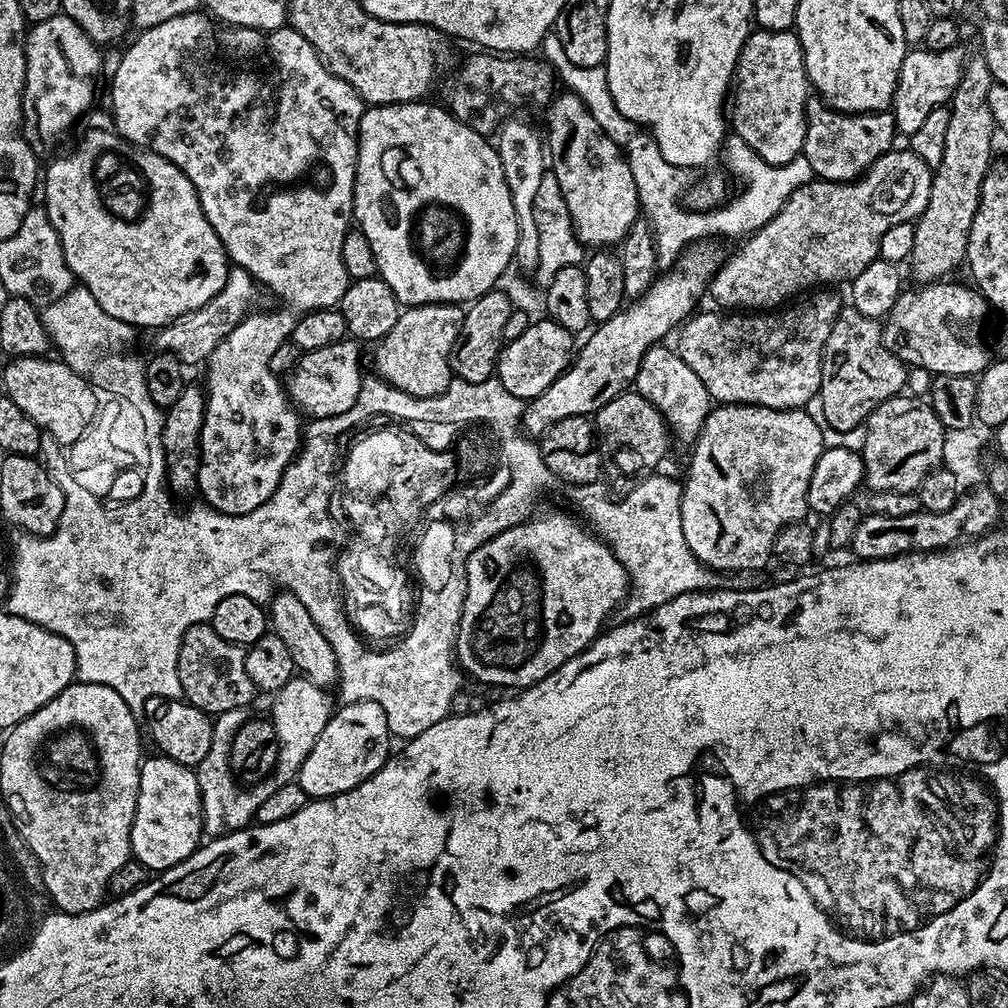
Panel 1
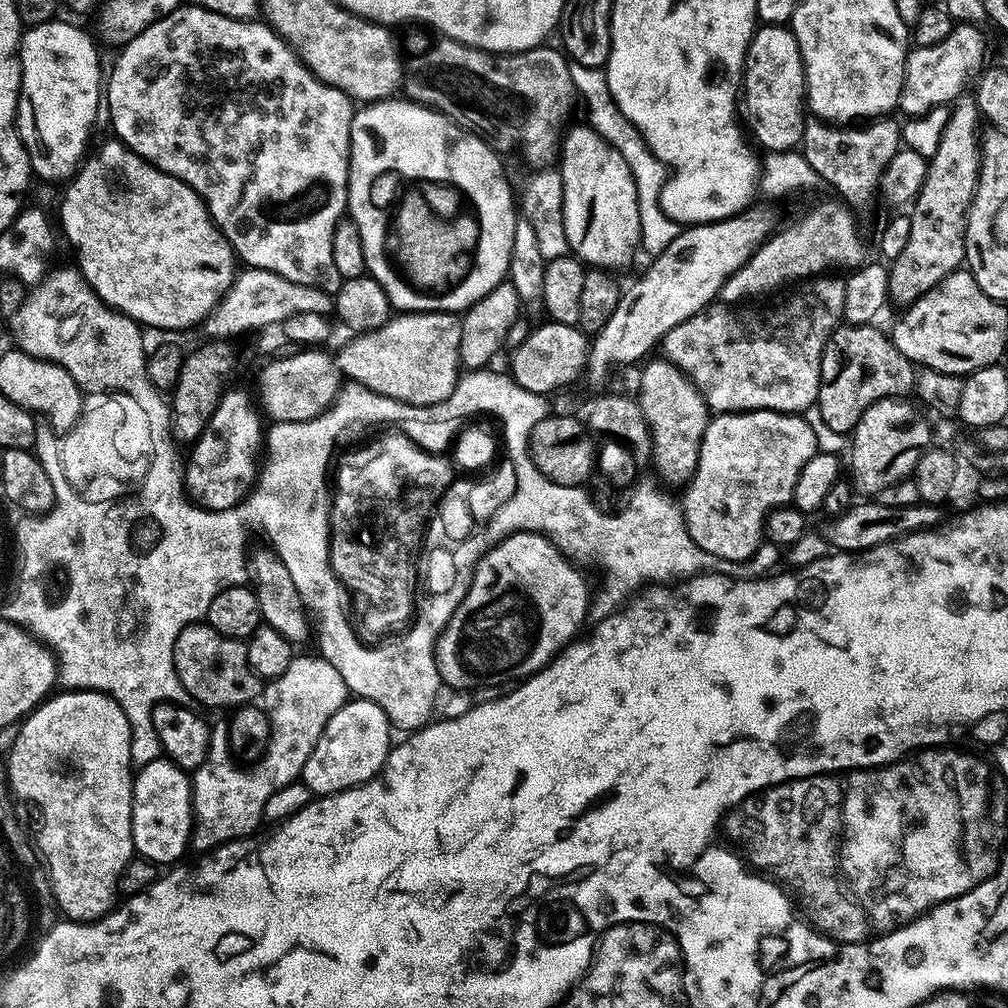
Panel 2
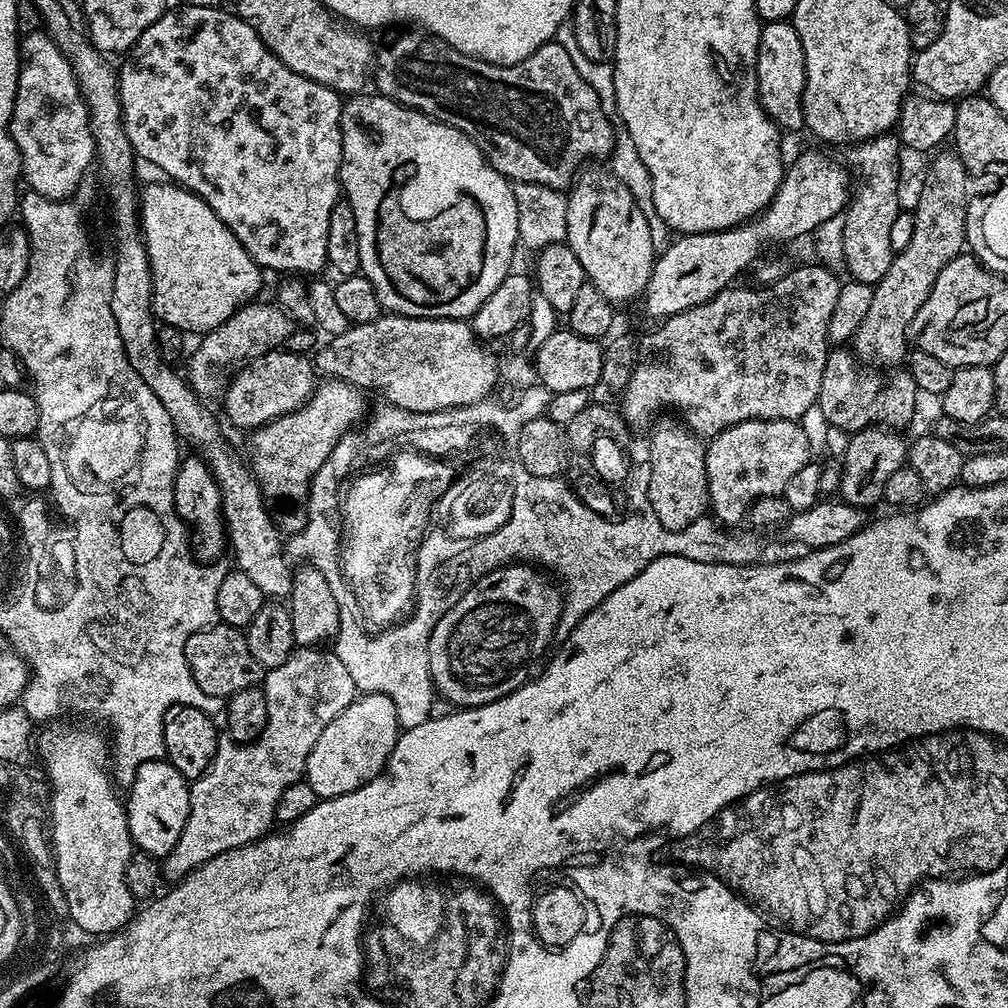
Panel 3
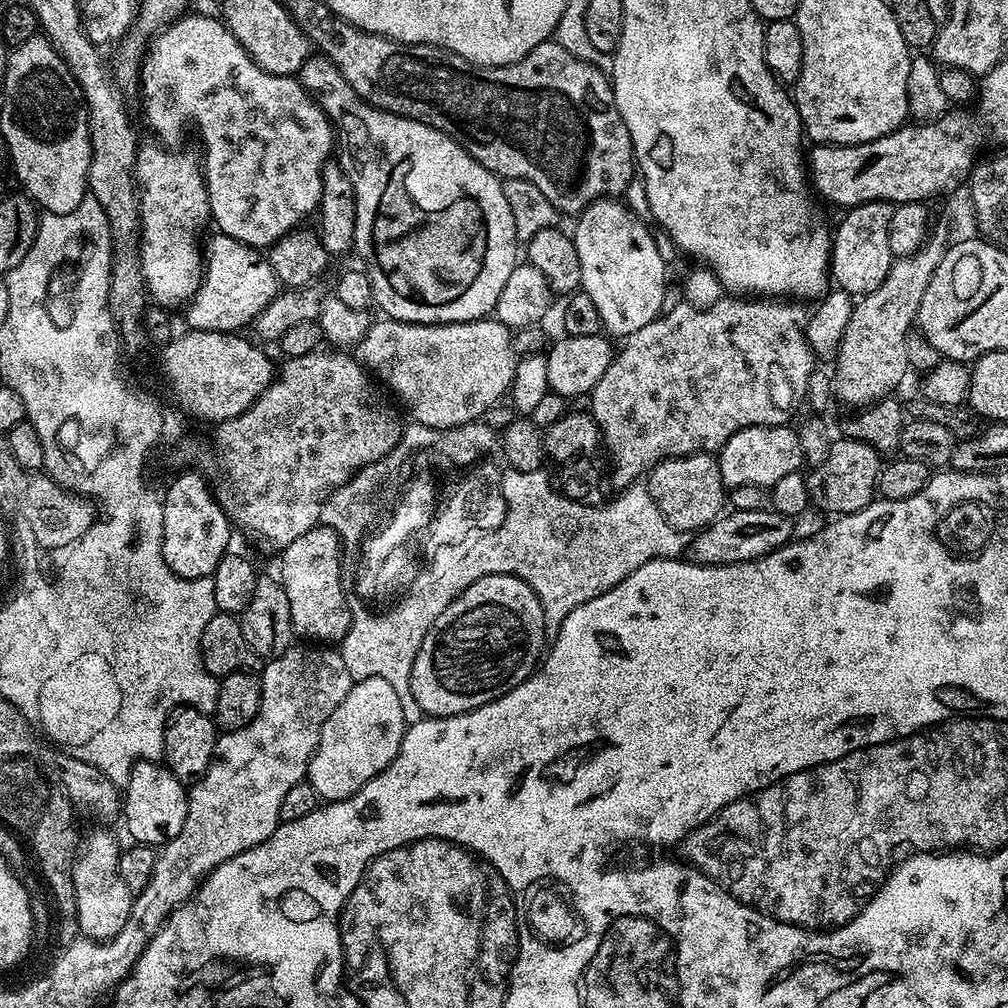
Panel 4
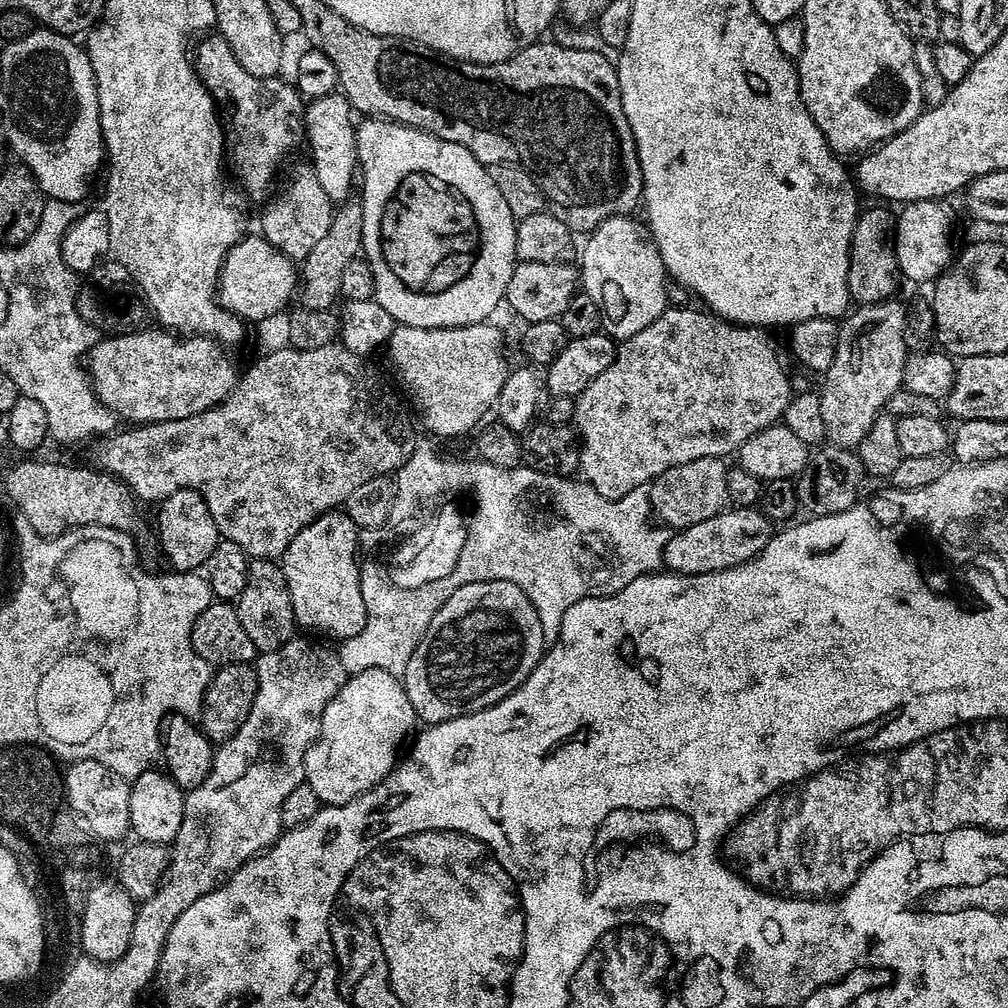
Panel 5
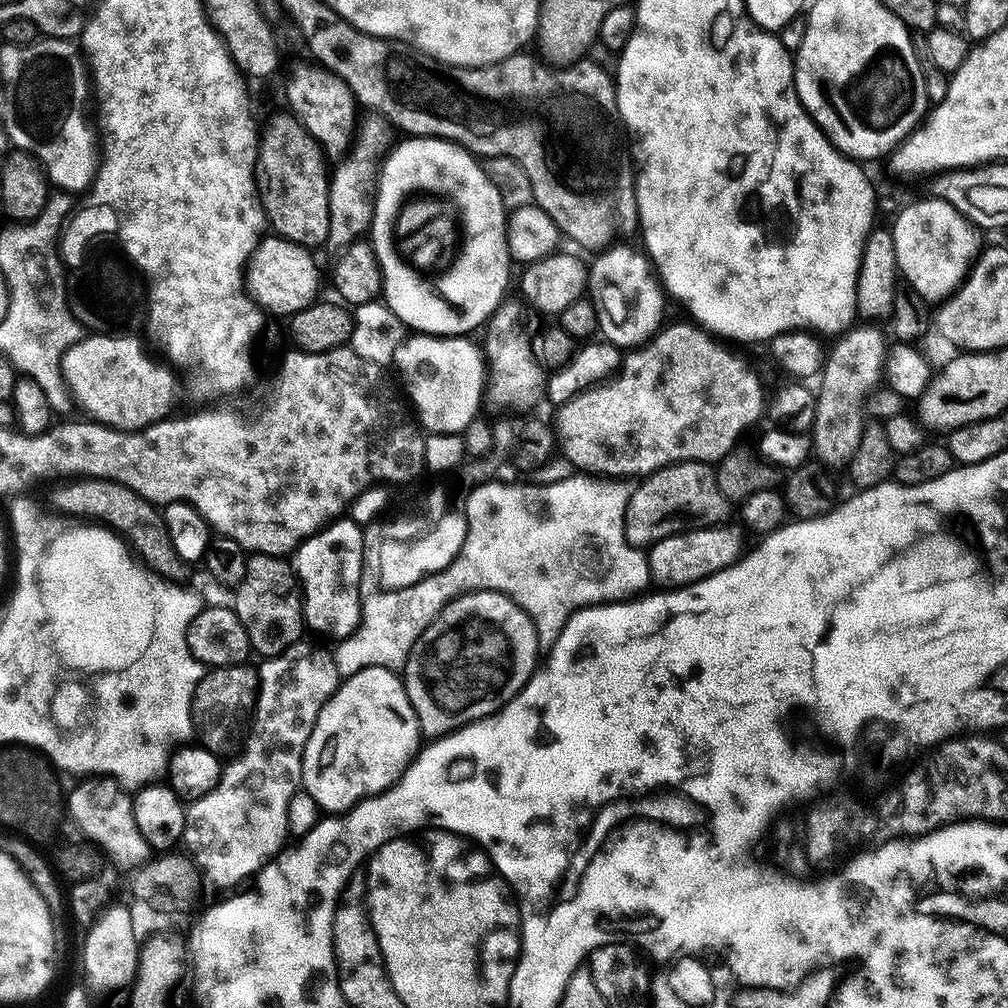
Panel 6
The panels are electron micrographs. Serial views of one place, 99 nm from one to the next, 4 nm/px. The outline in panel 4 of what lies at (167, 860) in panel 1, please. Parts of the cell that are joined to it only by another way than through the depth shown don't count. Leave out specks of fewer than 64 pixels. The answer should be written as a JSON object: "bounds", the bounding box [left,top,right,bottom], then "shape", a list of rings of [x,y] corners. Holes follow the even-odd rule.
{"bounds":[122,761,188,846],"shape":[[[138,761],[130,774],[127,788],[122,792],[122,820],[128,823],[128,832],[140,846],[163,846],[170,843],[186,822],[188,792],[185,785],[174,778],[172,771],[163,763]]]}

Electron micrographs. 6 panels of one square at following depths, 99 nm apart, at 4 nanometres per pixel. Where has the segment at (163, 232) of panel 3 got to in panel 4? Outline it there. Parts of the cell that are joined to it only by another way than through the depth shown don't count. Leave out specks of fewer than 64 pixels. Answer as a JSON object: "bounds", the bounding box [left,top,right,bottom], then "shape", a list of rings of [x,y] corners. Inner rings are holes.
{"bounds":[186,234,281,332],"shape":[[[215,234],[206,240],[204,281],[186,305],[189,329],[198,332],[235,332],[251,325],[270,306],[270,302],[281,291],[271,259],[263,260],[257,249],[238,242],[223,234]]]}

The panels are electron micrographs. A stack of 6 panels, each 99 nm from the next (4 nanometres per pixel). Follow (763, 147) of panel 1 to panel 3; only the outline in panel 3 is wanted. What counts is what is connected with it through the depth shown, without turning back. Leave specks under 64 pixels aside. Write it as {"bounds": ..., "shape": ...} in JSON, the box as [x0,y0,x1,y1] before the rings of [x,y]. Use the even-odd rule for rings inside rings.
{"bounds":[756,20,806,132],"shape":[[[770,20],[767,21],[760,29],[760,37],[758,38],[758,54],[756,55],[756,93],[760,96],[760,105],[768,112],[776,122],[777,128],[796,132],[804,128],[804,87],[806,86],[806,54],[802,50],[802,38],[798,38],[798,30],[788,20]]]}

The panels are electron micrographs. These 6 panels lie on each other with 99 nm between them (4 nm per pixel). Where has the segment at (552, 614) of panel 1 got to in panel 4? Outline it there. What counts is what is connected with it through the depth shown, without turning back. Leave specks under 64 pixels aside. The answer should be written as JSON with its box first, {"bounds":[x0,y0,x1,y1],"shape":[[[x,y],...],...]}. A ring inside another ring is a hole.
{"bounds":[410,574,545,718],"shape":[[[506,574],[478,578],[430,626],[410,674],[414,702],[428,718],[473,712],[528,679],[545,644],[544,611],[525,580]]]}

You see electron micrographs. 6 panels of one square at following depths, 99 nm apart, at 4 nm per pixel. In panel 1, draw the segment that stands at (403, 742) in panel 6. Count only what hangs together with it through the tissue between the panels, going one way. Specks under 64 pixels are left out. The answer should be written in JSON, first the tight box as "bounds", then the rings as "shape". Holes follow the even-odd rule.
{"bounds":[298,700,390,800],"shape":[[[354,700],[343,706],[345,708],[337,707],[332,712],[314,748],[302,762],[298,782],[309,798],[324,800],[327,796],[354,790],[354,786],[366,782],[366,778],[380,771],[389,758],[390,733],[382,706],[369,700]]]}

